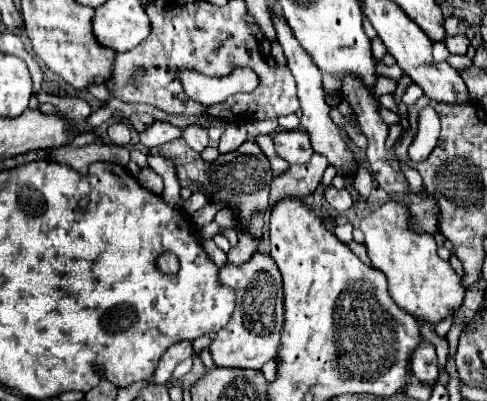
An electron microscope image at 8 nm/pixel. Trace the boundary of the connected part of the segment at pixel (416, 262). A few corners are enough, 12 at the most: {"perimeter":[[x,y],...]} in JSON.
{"perimeter":[[386,203],[364,217],[372,267],[400,309],[436,325],[466,289],[434,239]]}

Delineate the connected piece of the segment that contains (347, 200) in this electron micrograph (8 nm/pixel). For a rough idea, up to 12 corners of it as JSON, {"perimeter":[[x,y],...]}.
{"perimeter":[[324,189],[330,207],[344,213],[352,207],[352,197],[346,189]]}

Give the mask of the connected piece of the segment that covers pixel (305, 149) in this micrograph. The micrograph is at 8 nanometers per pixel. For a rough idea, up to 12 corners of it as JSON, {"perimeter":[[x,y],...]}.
{"perimeter":[[280,129],[272,135],[276,153],[306,163],[314,153],[308,133]]}

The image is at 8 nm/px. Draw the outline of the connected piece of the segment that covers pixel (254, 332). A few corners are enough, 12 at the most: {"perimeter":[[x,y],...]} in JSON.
{"perimeter":[[256,251],[220,281],[232,323],[212,339],[218,367],[262,369],[284,325],[282,275]]}

